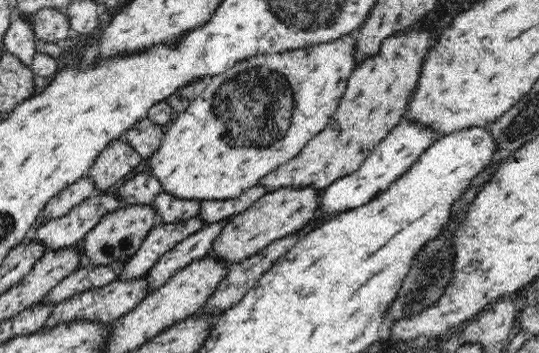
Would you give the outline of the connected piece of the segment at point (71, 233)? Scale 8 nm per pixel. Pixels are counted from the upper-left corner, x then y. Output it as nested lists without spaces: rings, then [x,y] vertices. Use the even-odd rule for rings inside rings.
[[[97,193],[77,204],[69,211],[69,215],[43,222],[35,229],[29,241],[42,245],[46,252],[74,248],[104,215],[125,206],[123,200],[117,200],[109,193]]]

